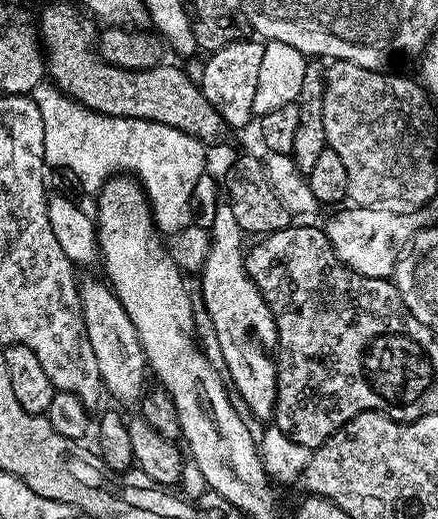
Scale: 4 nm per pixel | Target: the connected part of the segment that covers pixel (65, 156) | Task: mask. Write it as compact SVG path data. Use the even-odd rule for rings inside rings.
M42 81L42 83L31 93L31 97L35 101L35 105L39 105L39 113L43 113L43 145L45 146L45 162L50 168L66 167L66 169L77 178L78 185L81 186L83 190L90 191L90 193L100 191L102 185L104 185L112 176L128 173L132 178L136 179L142 187L144 187L145 196L149 198L149 207L153 210L153 220L162 236L168 237L177 235L183 229L187 229L194 224L193 210L191 209L191 193L195 189L195 183L199 181L199 177L206 174L207 171L207 167L205 167L206 144L198 139L196 135L189 135L186 131L180 131L171 125L163 125L162 123L156 123L155 121L147 121L146 119L128 119L127 117L115 117L114 115L101 115L98 111L87 109L82 103L77 103L73 99L70 99L64 91L60 91L58 87L54 87L52 82L49 81Z

